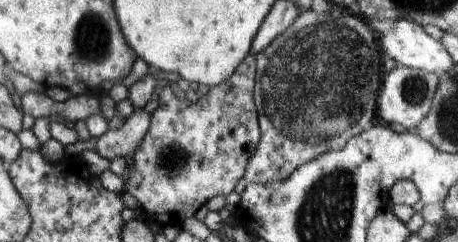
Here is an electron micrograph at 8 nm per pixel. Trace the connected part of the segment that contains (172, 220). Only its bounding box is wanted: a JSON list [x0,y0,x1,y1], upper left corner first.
[125,52,261,226]

